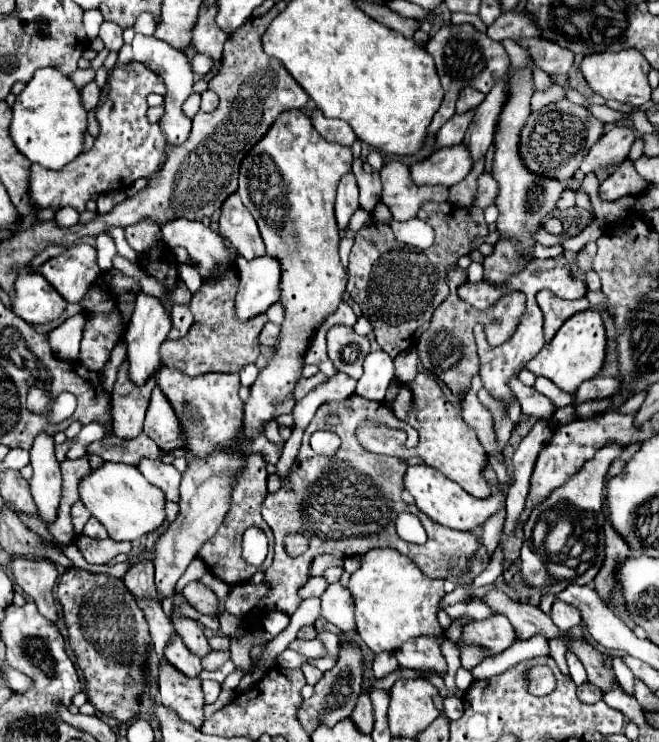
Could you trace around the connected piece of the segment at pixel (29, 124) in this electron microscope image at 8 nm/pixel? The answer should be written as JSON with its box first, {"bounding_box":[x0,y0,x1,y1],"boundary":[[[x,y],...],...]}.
{"bounding_box":[10,67,88,169],"boundary":[[[44,67],[34,73],[26,89],[16,97],[12,107],[14,119],[10,135],[22,155],[46,169],[62,169],[76,159],[84,149],[84,135],[88,129],[88,113],[80,99],[80,89],[62,75],[56,67]]]}

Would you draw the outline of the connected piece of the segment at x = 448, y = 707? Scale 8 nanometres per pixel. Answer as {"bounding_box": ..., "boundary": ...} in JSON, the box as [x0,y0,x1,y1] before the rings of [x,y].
{"bounding_box":[444,697,464,719],"boundary":[[[446,697],[446,701],[444,701],[444,713],[446,713],[450,719],[460,719],[462,713],[464,713],[462,701],[456,699],[456,697]]]}

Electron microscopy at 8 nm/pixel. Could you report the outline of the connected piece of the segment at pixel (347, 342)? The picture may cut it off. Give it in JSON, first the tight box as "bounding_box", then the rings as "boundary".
{"bounding_box":[326,325,370,379],"boundary":[[[334,325],[328,329],[326,339],[328,339],[328,357],[334,363],[336,371],[342,371],[352,379],[360,379],[364,359],[370,353],[368,337],[358,335],[352,327]]]}

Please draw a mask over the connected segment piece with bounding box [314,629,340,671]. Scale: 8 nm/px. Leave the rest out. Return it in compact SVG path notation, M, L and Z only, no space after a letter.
M318 629L316 633L318 633L318 639L326 647L326 657L324 657L324 663L314 663L314 665L320 671L330 671L336 665L336 661L338 661L338 641L340 639L338 639L338 635L334 635L330 631L324 631L324 629Z

